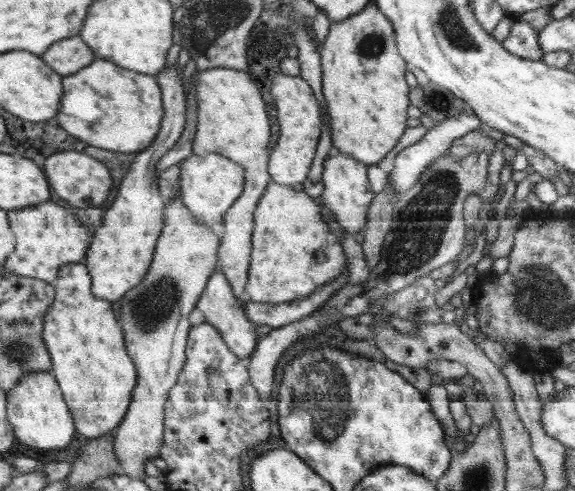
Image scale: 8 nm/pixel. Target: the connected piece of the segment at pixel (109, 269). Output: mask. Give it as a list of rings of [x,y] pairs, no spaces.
[[[175,64],[158,72],[157,80],[162,88],[162,103],[165,106],[159,139],[154,139],[151,147],[137,153],[113,204],[104,211],[103,226],[95,231],[94,242],[86,252],[86,269],[93,279],[93,293],[99,299],[111,302],[121,301],[127,291],[139,285],[146,277],[157,239],[160,239],[159,235],[162,235],[162,229],[166,225],[166,203],[160,196],[156,167],[163,155],[174,147],[173,143],[182,137],[185,127],[185,95]]]

